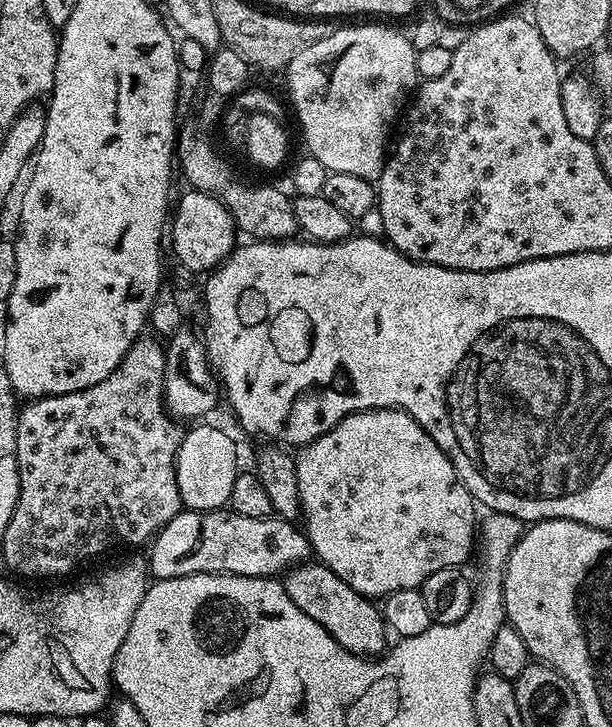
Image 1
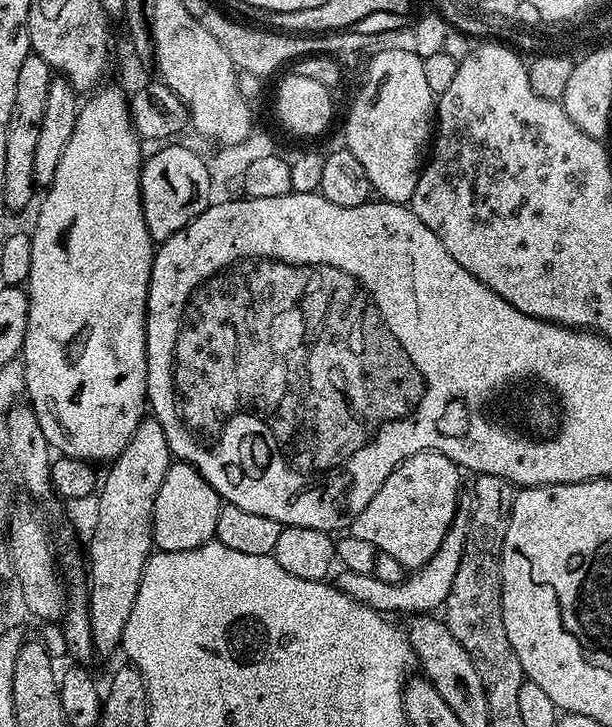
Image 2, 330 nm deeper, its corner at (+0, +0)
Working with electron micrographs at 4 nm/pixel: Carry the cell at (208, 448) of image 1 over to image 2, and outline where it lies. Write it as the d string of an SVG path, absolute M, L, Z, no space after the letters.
M173 462L166 470L166 478L158 490L158 498L154 498L154 514L152 515L152 543L161 552L177 552L178 550L194 550L198 546L209 543L216 535L218 526L218 510L222 501L220 496L202 478L202 474L194 466L183 462Z

